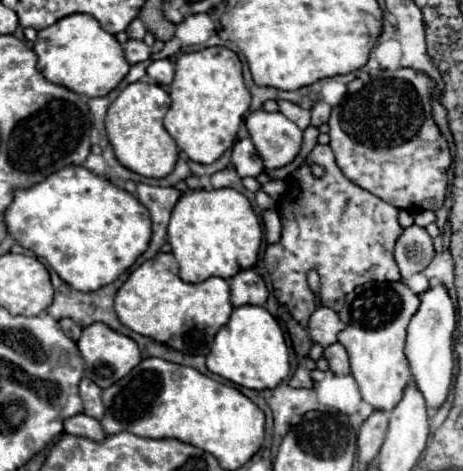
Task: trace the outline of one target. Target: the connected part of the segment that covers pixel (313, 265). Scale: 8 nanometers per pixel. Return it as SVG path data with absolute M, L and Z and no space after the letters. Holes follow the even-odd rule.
M316 145L314 151L308 155L308 165L296 169L292 173L294 179L290 179L292 183L288 185L288 199L284 197L282 203L288 209L288 213L280 211L282 217L282 239L274 245L268 245L266 253L264 253L264 263L266 269L270 273L272 285L274 285L274 295L276 299L288 307L290 315L302 325L308 325L310 315L314 313L316 305L318 305L318 297L314 295L314 291L308 287L306 275L310 269L316 269L320 275L320 305L326 305L334 311L340 311L344 305L344 297L358 285L364 285L368 281L400 281L400 271L398 265L392 257L394 251L394 243L402 233L402 227L398 223L398 209L382 199L378 199L376 195L364 191L362 187L354 185L350 179L344 177L344 173L338 169L336 161L334 161L334 153L330 149L330 145ZM316 163L320 167L324 167L324 175L322 177L314 177L314 173L310 171L310 165Z

